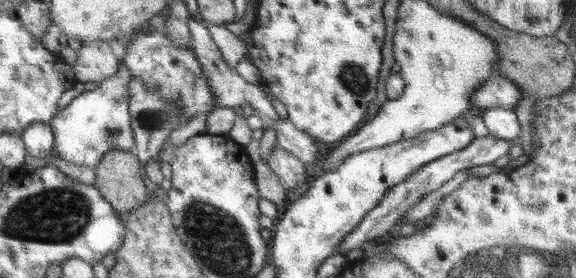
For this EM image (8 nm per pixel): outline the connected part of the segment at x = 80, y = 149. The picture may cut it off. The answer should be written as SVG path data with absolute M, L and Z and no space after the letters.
M123 58L118 68L115 74L111 74L93 90L85 91L74 98L51 120L54 136L52 154L57 155L59 159L94 167L110 150L133 153L134 136L128 111L128 85L132 76Z

